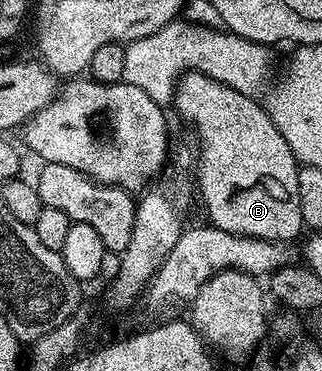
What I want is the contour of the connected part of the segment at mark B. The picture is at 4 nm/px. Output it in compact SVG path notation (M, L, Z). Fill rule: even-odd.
M186 72L175 83L173 109L195 128L195 137L199 140L197 193L198 196L199 193L203 196L203 205L211 216L208 217L210 224L233 235L291 243L294 242L294 237L305 229L299 198L301 166L293 151L289 151L285 135L277 131L266 108L260 102L258 105L255 100L254 96L246 97L241 95L241 91L233 91L233 87L225 87L225 83L217 83L217 79L209 75Z

